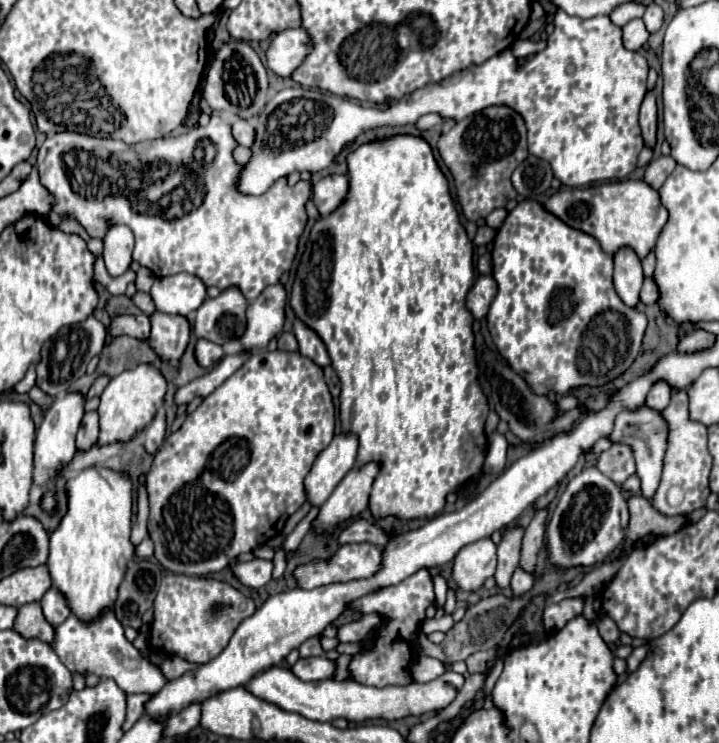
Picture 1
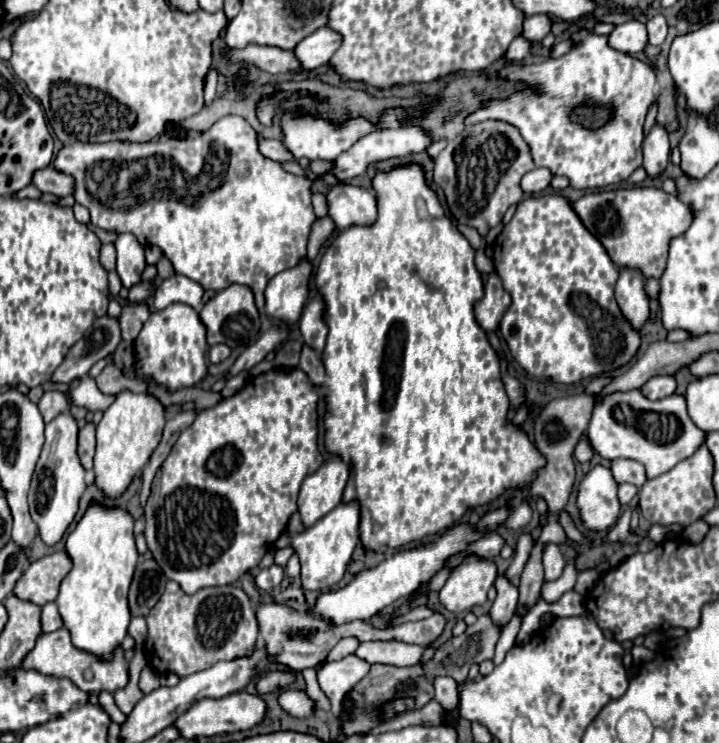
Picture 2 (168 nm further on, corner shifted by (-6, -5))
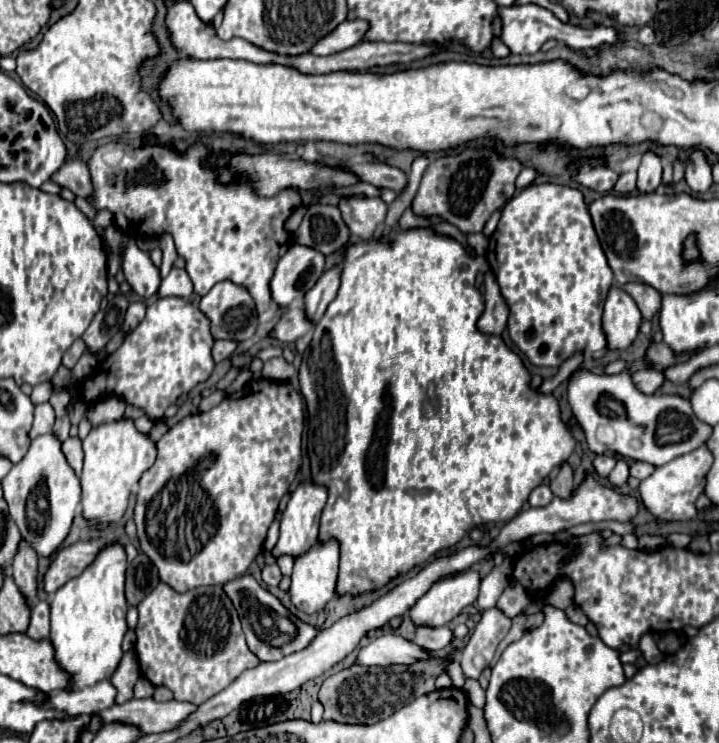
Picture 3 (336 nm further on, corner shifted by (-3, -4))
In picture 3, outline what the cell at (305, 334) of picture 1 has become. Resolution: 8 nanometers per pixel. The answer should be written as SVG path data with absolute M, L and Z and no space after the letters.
M333 266L331 270L323 272L323 276L317 280L317 284L307 292L305 310L313 322L317 322L325 314L325 308L335 298L337 290L339 290L339 278L341 278L341 268Z

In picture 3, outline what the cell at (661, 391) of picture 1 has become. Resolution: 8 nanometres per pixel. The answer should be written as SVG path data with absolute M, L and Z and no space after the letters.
M639 370L633 374L633 384L643 394L653 394L663 384L663 374L657 370Z

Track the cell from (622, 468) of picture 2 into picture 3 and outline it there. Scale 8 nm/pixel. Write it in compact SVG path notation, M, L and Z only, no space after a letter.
M633 462L631 464L631 476L639 478L639 480L645 480L647 476L651 476L653 470L655 470L655 466L649 462Z

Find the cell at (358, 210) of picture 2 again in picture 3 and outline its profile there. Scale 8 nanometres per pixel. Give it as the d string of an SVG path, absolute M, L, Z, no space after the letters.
M347 198L341 200L339 210L351 234L361 240L371 240L387 216L387 204L381 198Z

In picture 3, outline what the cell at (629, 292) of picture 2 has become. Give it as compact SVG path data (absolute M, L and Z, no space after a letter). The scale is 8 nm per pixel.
M613 286L603 306L603 332L609 350L623 350L633 344L641 324L641 312L633 298Z

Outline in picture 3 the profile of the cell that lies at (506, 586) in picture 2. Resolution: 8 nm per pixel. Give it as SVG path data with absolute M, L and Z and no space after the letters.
M497 608L485 610L481 614L481 622L477 624L461 654L461 668L467 678L477 680L479 674L493 662L497 644L507 636L509 628L511 620Z

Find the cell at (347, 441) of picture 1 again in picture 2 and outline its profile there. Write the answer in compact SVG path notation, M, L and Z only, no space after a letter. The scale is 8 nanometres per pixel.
M332 455L316 473L304 479L298 497L298 509L306 527L312 527L342 501L348 475L350 467L340 457Z

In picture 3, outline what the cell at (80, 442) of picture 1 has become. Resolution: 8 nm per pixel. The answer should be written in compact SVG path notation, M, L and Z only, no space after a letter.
M75 436L75 438L67 438L63 444L61 444L61 452L65 454L69 466L75 470L75 474L79 476L81 474L81 468L83 468L83 448L81 448L81 440Z

